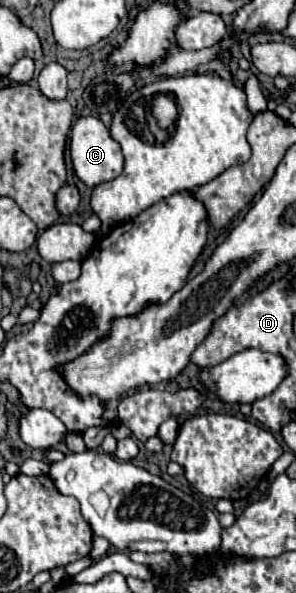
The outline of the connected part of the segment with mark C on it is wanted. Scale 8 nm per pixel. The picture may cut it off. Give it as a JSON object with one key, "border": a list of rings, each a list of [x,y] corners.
{"border":[[[83,116],[79,118],[71,128],[71,162],[75,168],[75,174],[81,182],[85,182],[89,188],[113,180],[123,172],[123,154],[121,146],[111,138],[107,126],[95,118],[95,116]]]}

